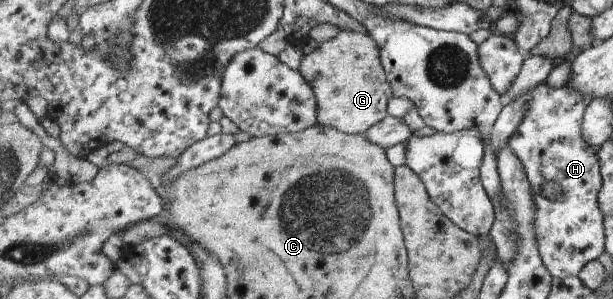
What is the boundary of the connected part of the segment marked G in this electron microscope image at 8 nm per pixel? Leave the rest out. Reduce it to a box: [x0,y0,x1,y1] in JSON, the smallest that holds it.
[299,30,394,134]

